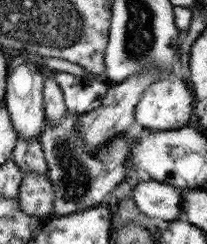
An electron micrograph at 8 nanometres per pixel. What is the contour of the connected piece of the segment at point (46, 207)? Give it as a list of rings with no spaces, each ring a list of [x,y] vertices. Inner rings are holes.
[[[26,174],[19,188],[21,211],[43,218],[53,211],[55,192],[48,177]]]

